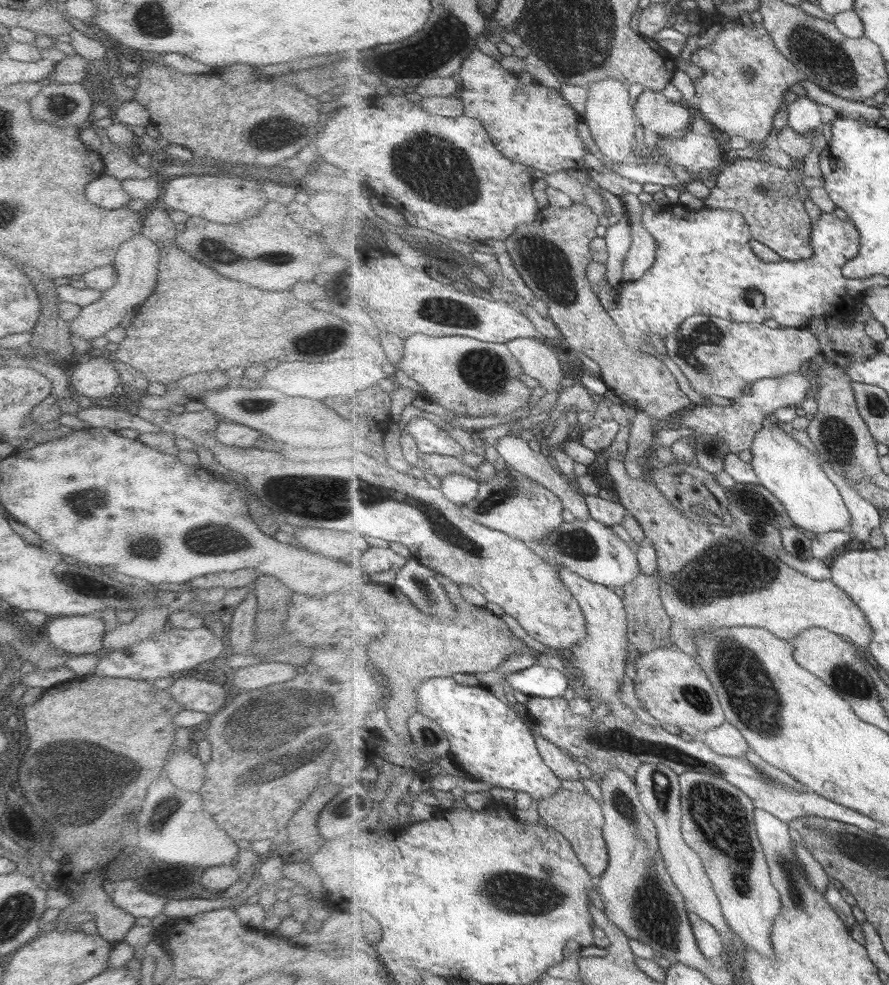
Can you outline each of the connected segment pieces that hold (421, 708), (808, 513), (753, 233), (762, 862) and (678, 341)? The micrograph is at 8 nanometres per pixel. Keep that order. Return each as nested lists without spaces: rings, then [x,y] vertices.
[[[437,677],[418,684],[416,693],[417,711],[441,725],[452,746],[449,758],[467,778],[497,788],[520,790],[538,802],[563,789],[560,777],[540,755],[529,726],[486,686],[458,684],[452,677]]]
[[[768,421],[764,428],[757,432],[751,453],[750,464],[759,477],[757,484],[781,503],[796,528],[814,535],[840,531],[851,526],[852,516],[841,490],[827,478],[815,454],[803,444],[799,444],[781,426],[772,425]]]
[[[737,159],[726,166],[716,178],[715,186],[711,187],[711,196],[703,200],[703,204],[711,208],[724,208],[740,212],[747,221],[750,238],[758,240],[772,248],[783,259],[790,261],[807,260],[812,257],[813,221],[805,210],[805,204],[799,194],[799,184],[789,169],[780,168],[769,160]]]
[[[684,772],[680,785],[685,842],[703,859],[731,930],[746,946],[771,960],[775,956],[771,934],[783,904],[757,836],[755,801],[728,780],[709,773]]]
[[[692,316],[681,323],[679,330],[672,332],[664,340],[667,354],[684,376],[689,380],[691,387],[701,395],[717,395],[732,399],[742,395],[751,383],[763,379],[779,378],[786,374],[799,372],[801,366],[810,362],[811,358],[822,354],[820,340],[805,328],[769,328],[762,323],[729,322],[718,316]]]

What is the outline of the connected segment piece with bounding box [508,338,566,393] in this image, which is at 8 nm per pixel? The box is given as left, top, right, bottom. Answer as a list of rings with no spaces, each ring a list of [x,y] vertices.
[[[516,338],[508,342],[508,347],[523,365],[524,374],[535,378],[539,382],[540,386],[538,390],[540,392],[552,393],[559,390],[561,380],[566,377],[563,375],[563,370],[561,370],[562,365],[559,363],[559,357],[557,357],[559,351],[543,340],[536,338]]]

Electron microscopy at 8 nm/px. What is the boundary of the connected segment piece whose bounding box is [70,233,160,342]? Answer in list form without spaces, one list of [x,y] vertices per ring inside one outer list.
[[[139,233],[121,244],[111,264],[117,275],[115,284],[104,290],[95,302],[80,307],[80,313],[70,322],[73,338],[89,342],[93,338],[103,336],[108,330],[117,327],[123,316],[136,310],[155,288],[159,253],[155,242],[147,240]]]

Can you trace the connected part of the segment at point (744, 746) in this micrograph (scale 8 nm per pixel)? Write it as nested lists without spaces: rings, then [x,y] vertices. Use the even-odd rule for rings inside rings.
[[[727,720],[719,728],[708,730],[700,737],[717,754],[723,756],[745,756],[750,751],[749,743],[743,733]]]

